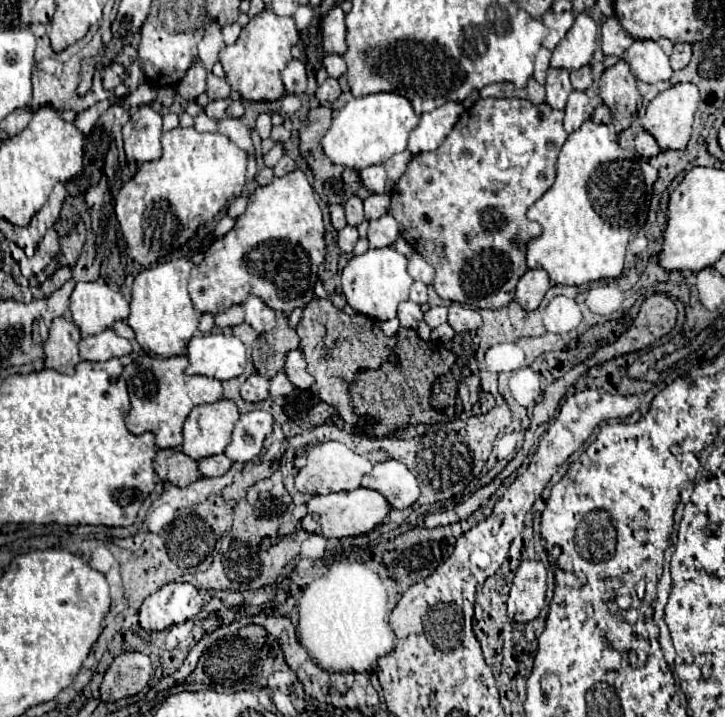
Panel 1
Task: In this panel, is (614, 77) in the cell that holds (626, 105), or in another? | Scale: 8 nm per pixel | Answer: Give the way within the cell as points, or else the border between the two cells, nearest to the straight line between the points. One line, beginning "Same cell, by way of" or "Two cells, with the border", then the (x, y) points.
Same cell, by way of (620, 91)

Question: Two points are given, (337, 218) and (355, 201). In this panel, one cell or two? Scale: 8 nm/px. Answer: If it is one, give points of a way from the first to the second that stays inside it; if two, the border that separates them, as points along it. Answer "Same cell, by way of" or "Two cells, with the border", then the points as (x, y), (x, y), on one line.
Two cells, with the border (343, 205), (346, 214), (347, 225)

